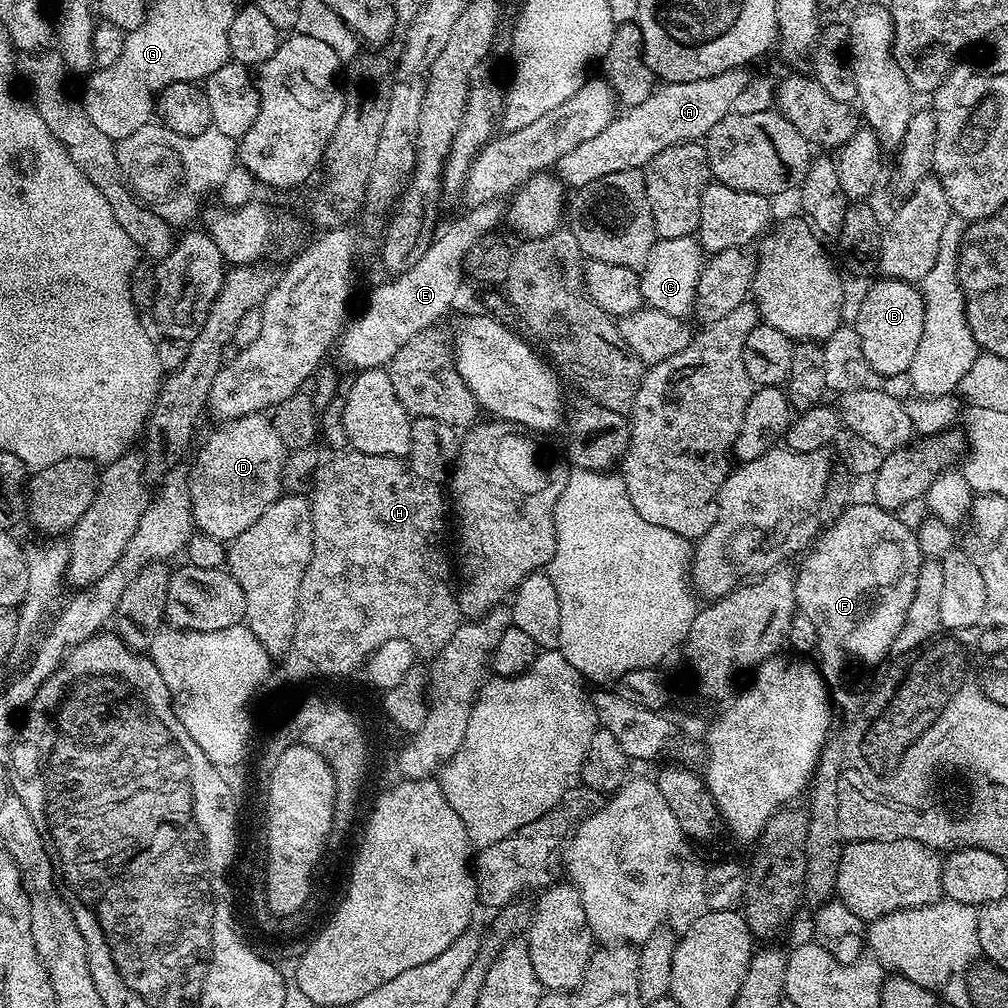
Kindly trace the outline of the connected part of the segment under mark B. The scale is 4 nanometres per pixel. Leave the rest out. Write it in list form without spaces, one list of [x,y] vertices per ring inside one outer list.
[[[878,279],[876,285],[860,300],[860,309],[856,312],[854,327],[858,338],[862,338],[862,354],[866,354],[866,362],[873,373],[880,376],[901,376],[908,371],[914,362],[914,353],[918,350],[918,342],[922,342],[922,322],[924,321],[924,293],[915,283]]]

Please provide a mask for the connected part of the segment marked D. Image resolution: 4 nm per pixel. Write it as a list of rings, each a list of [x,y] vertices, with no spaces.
[[[257,414],[254,416],[243,416],[237,420],[230,420],[219,425],[217,432],[212,432],[208,436],[208,441],[200,448],[200,453],[196,456],[196,461],[190,464],[189,488],[190,498],[193,506],[193,522],[195,527],[199,529],[203,535],[213,536],[221,542],[231,542],[234,538],[238,538],[238,534],[242,534],[242,530],[246,530],[246,526],[254,526],[254,522],[258,522],[258,518],[262,518],[262,514],[282,495],[280,488],[280,479],[286,476],[286,449],[282,438],[278,438],[278,430],[274,430],[271,419],[267,415]]]

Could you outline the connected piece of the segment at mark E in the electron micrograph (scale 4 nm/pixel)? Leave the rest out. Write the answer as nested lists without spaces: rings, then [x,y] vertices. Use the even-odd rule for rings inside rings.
[[[495,202],[469,207],[462,216],[452,221],[433,237],[421,258],[410,269],[397,273],[390,281],[378,285],[370,294],[360,316],[353,317],[341,333],[340,354],[354,370],[385,367],[396,357],[398,350],[414,336],[438,324],[438,320],[455,302],[462,278],[465,279],[465,258],[486,234],[500,222],[503,207]]]

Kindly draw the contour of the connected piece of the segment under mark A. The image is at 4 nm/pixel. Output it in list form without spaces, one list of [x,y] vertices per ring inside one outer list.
[[[732,68],[713,78],[695,82],[665,83],[649,93],[637,105],[631,105],[626,114],[617,115],[600,134],[585,140],[558,160],[557,177],[570,188],[589,185],[596,178],[617,173],[625,168],[645,167],[660,151],[682,142],[699,141],[733,111],[736,98],[752,81],[743,68]]]

